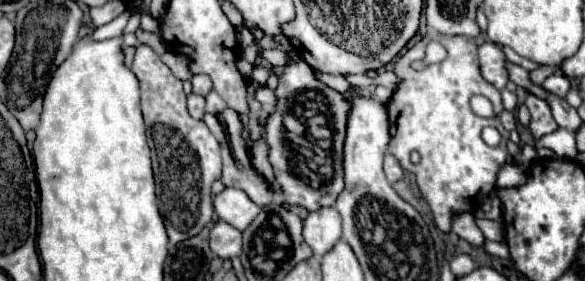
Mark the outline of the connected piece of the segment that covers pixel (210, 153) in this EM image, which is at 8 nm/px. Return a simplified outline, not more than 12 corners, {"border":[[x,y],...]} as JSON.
{"border":[[151,47],[131,69],[169,243],[201,233],[219,143]]}

